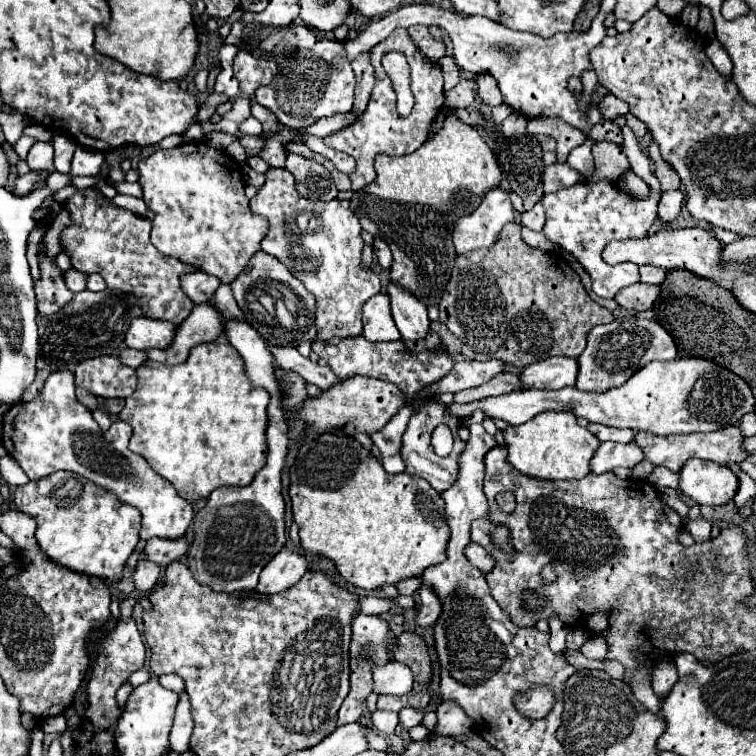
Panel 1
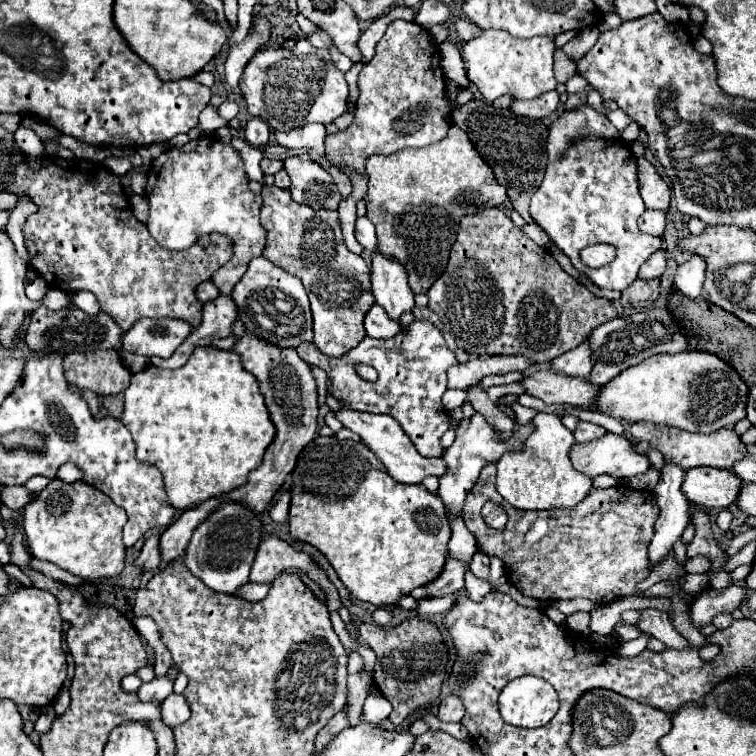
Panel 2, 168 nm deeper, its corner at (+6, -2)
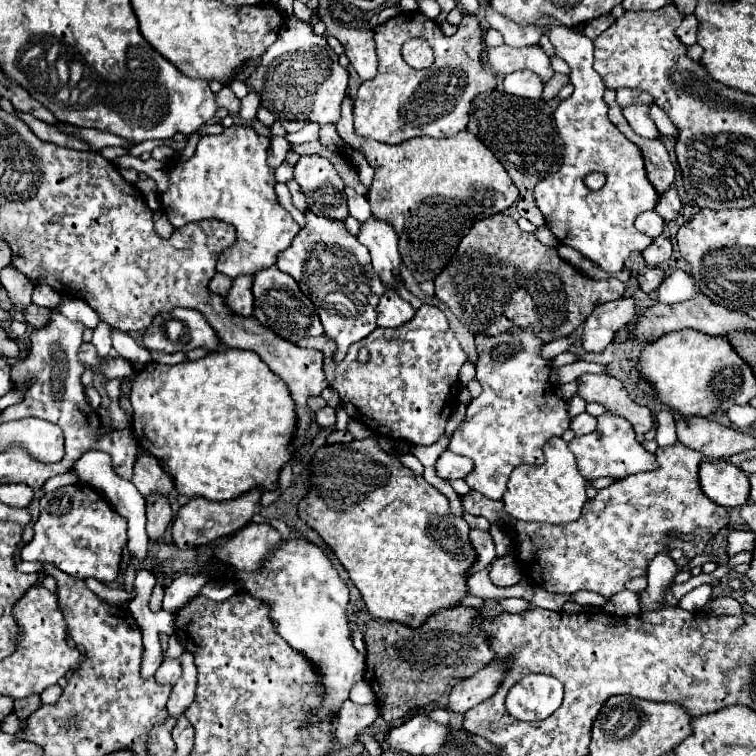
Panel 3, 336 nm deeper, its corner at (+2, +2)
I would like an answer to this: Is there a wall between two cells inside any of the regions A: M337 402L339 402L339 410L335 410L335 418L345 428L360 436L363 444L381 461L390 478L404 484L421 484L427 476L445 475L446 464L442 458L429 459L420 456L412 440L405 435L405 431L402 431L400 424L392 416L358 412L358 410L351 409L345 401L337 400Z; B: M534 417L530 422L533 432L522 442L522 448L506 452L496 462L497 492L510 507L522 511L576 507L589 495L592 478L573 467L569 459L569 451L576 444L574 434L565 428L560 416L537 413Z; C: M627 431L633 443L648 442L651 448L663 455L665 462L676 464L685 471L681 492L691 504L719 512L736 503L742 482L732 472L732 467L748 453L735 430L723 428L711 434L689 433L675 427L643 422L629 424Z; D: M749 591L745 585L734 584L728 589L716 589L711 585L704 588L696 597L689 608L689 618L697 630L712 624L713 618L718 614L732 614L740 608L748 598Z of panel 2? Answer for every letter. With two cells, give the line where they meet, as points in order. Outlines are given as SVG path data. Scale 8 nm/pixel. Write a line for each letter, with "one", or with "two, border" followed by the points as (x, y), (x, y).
A: one
B: one
C: two, border (731, 469), (696, 465), (685, 471)
D: one

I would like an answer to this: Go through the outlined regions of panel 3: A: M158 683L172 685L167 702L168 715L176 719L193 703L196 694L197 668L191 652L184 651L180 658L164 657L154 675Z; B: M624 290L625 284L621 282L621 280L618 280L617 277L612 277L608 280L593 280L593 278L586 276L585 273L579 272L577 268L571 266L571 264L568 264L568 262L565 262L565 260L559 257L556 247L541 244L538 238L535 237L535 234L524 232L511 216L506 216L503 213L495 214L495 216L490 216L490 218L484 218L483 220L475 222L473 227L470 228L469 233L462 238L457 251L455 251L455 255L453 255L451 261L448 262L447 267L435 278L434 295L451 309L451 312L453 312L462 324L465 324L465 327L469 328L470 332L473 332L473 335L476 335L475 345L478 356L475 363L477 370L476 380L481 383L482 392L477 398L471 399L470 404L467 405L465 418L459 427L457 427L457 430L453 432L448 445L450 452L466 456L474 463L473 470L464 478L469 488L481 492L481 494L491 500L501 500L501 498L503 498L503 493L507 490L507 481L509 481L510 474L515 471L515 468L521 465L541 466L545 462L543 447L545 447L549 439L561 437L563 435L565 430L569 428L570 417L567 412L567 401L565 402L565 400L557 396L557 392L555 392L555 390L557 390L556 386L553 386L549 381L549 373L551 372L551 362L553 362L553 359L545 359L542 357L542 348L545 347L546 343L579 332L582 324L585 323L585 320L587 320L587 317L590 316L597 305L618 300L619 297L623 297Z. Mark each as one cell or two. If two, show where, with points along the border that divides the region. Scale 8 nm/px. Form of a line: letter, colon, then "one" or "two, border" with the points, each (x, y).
A: two, border (180, 658), (180, 678), (172, 685)
B: two, border (475, 334), (494, 335), (514, 327), (528, 327), (545, 343)

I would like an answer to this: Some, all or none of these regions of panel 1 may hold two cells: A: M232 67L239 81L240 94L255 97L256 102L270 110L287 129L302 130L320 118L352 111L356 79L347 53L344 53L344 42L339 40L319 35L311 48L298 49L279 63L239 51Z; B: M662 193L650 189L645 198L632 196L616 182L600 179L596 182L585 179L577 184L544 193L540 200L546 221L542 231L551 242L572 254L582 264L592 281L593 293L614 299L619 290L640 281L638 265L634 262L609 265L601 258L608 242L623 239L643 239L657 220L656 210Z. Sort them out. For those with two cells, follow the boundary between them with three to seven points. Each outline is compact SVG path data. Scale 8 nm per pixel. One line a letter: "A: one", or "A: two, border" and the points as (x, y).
A: two, border (278, 63), (277, 72), (273, 79), (261, 86), (254, 93), (254, 96)
B: one

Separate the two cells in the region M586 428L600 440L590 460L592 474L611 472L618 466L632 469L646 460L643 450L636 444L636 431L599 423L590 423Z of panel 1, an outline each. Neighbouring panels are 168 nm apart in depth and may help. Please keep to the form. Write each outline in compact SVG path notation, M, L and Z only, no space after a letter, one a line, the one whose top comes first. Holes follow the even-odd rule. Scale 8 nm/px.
M590 423L586 428L600 442L627 443L634 441L636 437L636 431L630 428L606 426L599 423Z
M636 441L627 443L600 442L590 460L592 474L611 472L618 466L632 469L642 460L646 460L643 450Z

